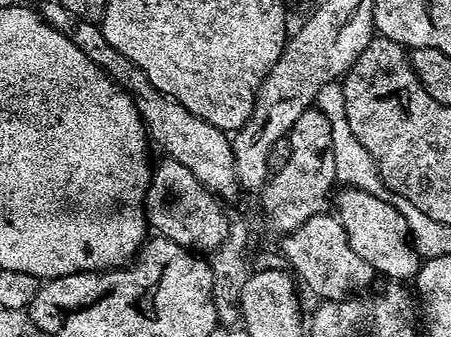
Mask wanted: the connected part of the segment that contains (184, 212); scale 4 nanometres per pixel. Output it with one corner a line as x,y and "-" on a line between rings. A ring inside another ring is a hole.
165,157
161,159
161,163
158,163
153,167
151,171
150,184
149,188
146,190
145,200
143,202
143,213
146,215
146,221
149,224
149,227
159,236
166,239
172,240
173,243
180,244
181,247
184,247
186,250
193,250
194,253
201,254
212,254
218,250
219,246
227,240
227,236
230,235
230,227
232,225
232,220
228,218
227,214
224,212
222,206
223,203
215,197
210,190
204,188
202,184
196,179
196,176
192,175
192,172
188,168
185,168
184,164
180,164
179,161
174,161
171,158

